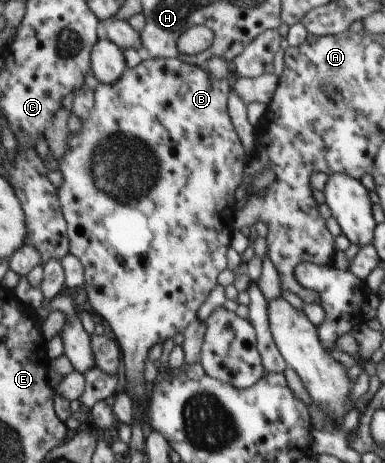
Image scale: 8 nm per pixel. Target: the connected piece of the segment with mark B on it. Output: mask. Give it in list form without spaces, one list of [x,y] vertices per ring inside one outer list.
[[[153,58],[142,61],[136,68],[128,68],[122,77],[114,84],[102,83],[95,91],[95,105],[91,115],[82,119],[82,129],[76,136],[69,132],[66,154],[58,162],[62,174],[62,184],[59,197],[63,206],[64,216],[69,224],[71,238],[71,254],[76,256],[84,268],[84,288],[87,290],[89,302],[102,320],[106,320],[115,334],[123,359],[123,388],[137,399],[141,426],[145,428],[144,408],[148,404],[150,386],[144,378],[146,360],[152,346],[162,344],[168,338],[184,334],[196,320],[200,306],[210,298],[212,290],[220,284],[218,276],[228,268],[226,252],[232,247],[234,236],[234,220],[237,220],[236,190],[242,184],[242,176],[246,173],[246,154],[243,140],[229,110],[231,92],[233,91],[227,79],[212,78],[206,68],[184,62],[181,58]]]

